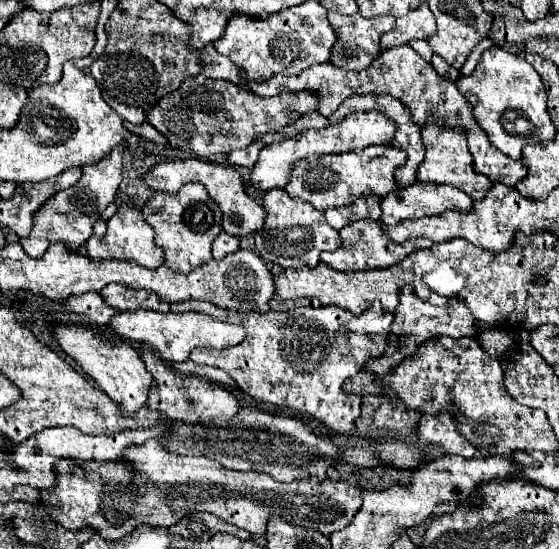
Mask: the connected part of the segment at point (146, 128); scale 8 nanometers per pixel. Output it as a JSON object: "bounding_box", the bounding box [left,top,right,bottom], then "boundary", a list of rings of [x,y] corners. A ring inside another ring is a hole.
{"bounding_box":[125,121,169,145],"boundary":[[[125,121],[125,125],[127,125],[127,129],[132,133],[144,137],[155,145],[169,145],[169,139],[167,139],[163,133],[159,133],[159,131],[157,131],[157,129],[155,129],[148,121],[143,122],[141,125],[129,125],[129,123]]]}

